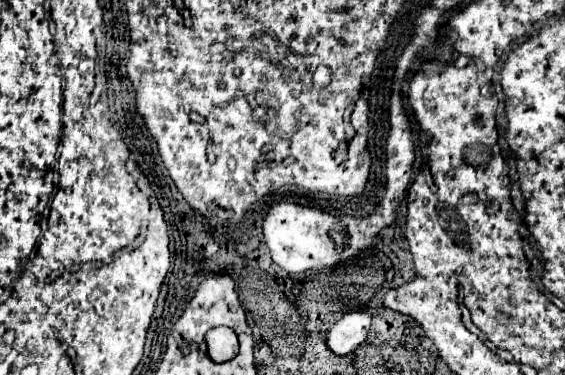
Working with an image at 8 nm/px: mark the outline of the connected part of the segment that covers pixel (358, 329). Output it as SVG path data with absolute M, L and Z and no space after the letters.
M350 311L340 317L328 331L328 347L336 355L348 355L358 349L370 331L370 315L366 311Z

